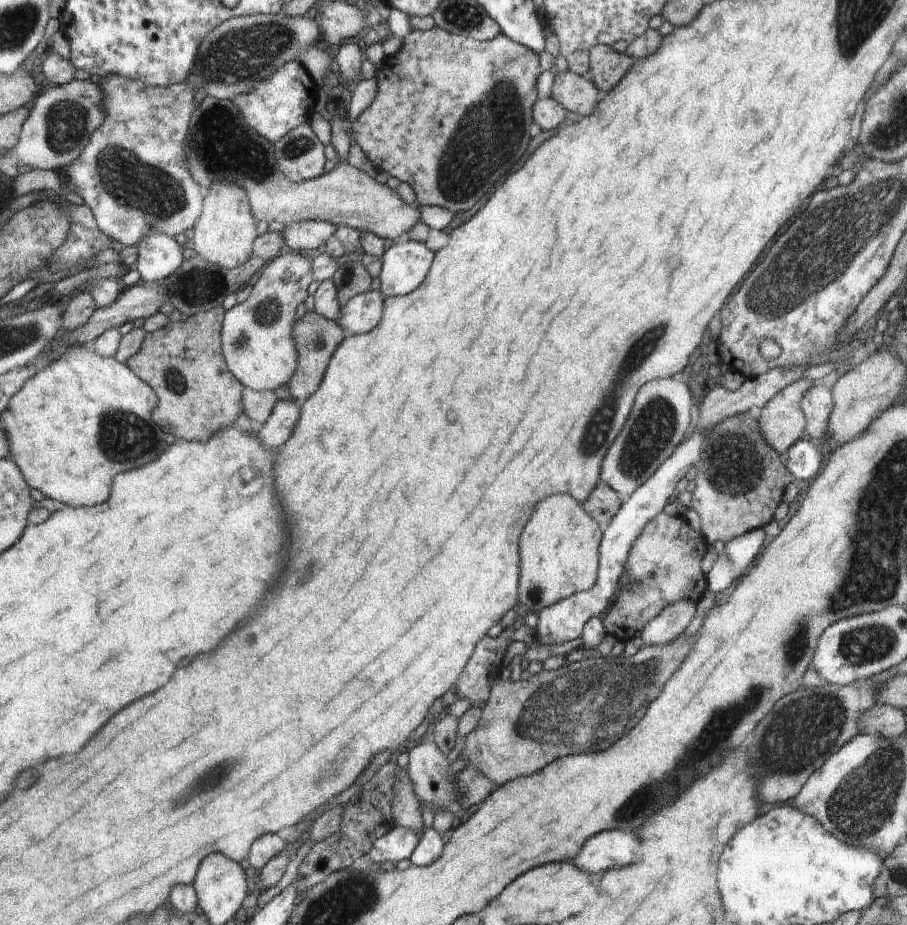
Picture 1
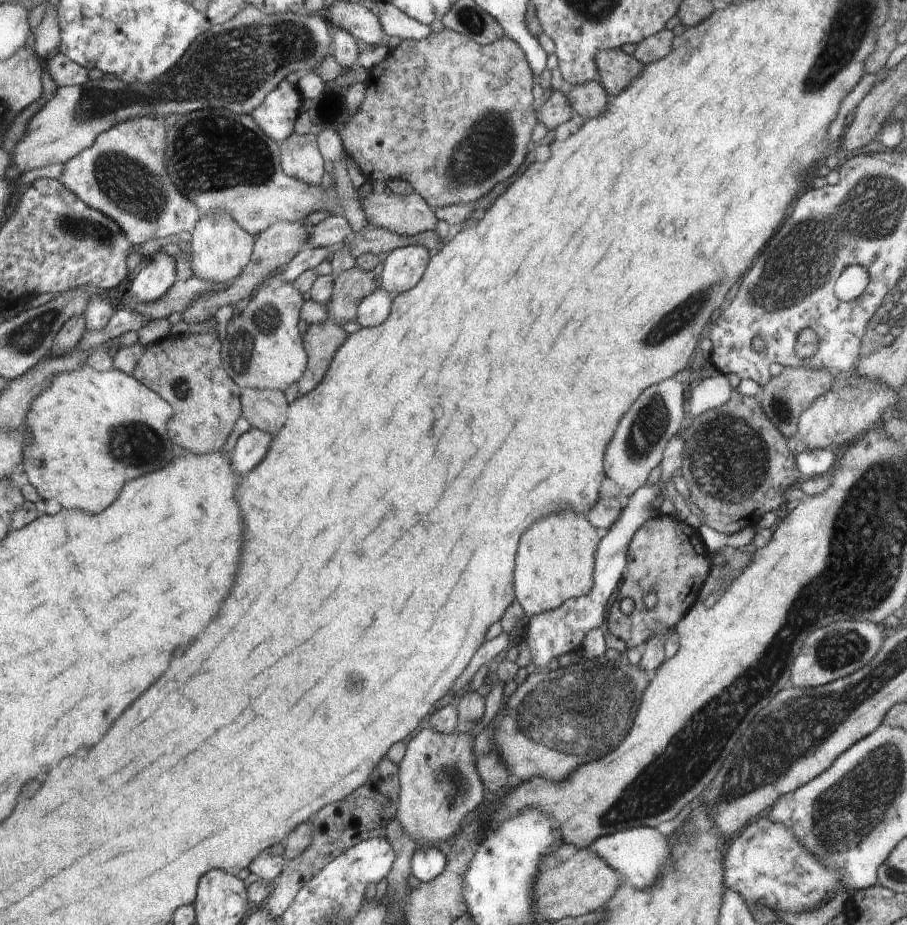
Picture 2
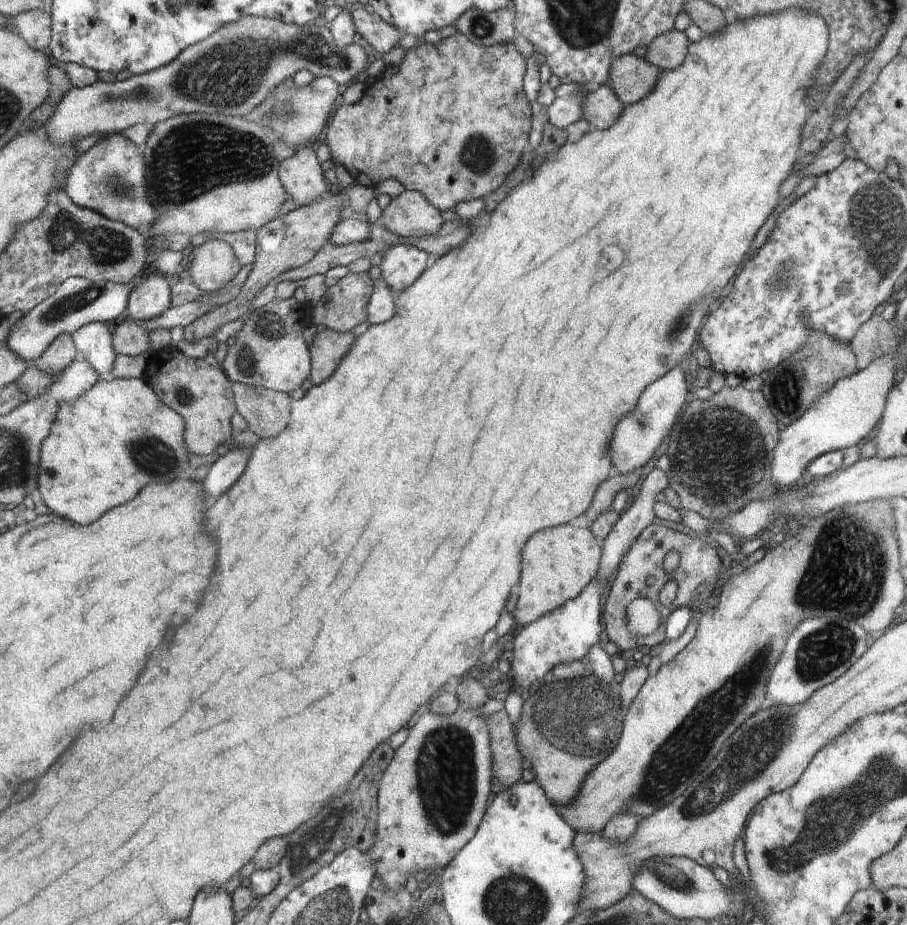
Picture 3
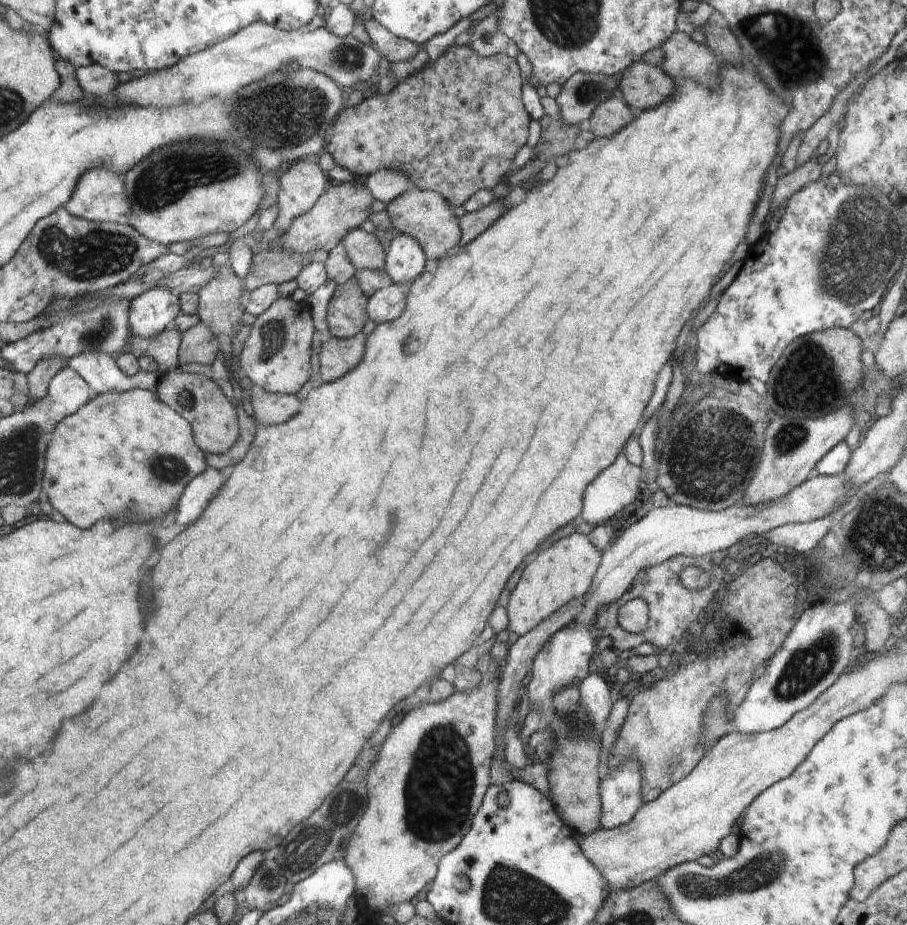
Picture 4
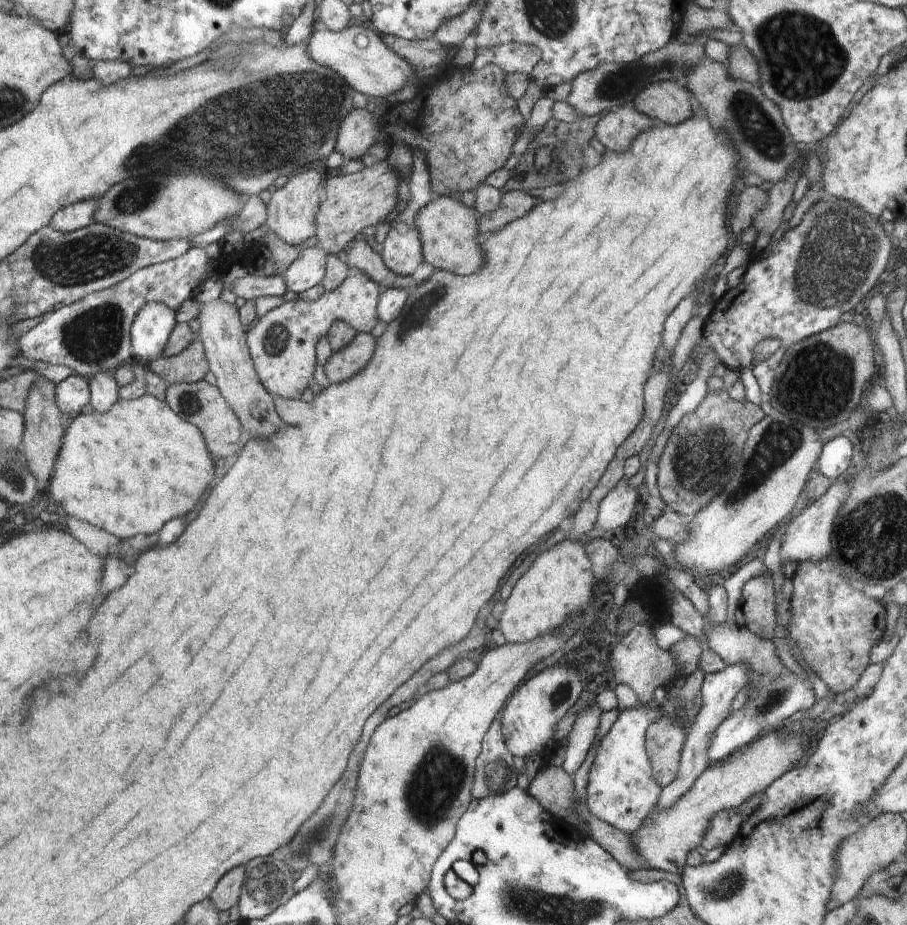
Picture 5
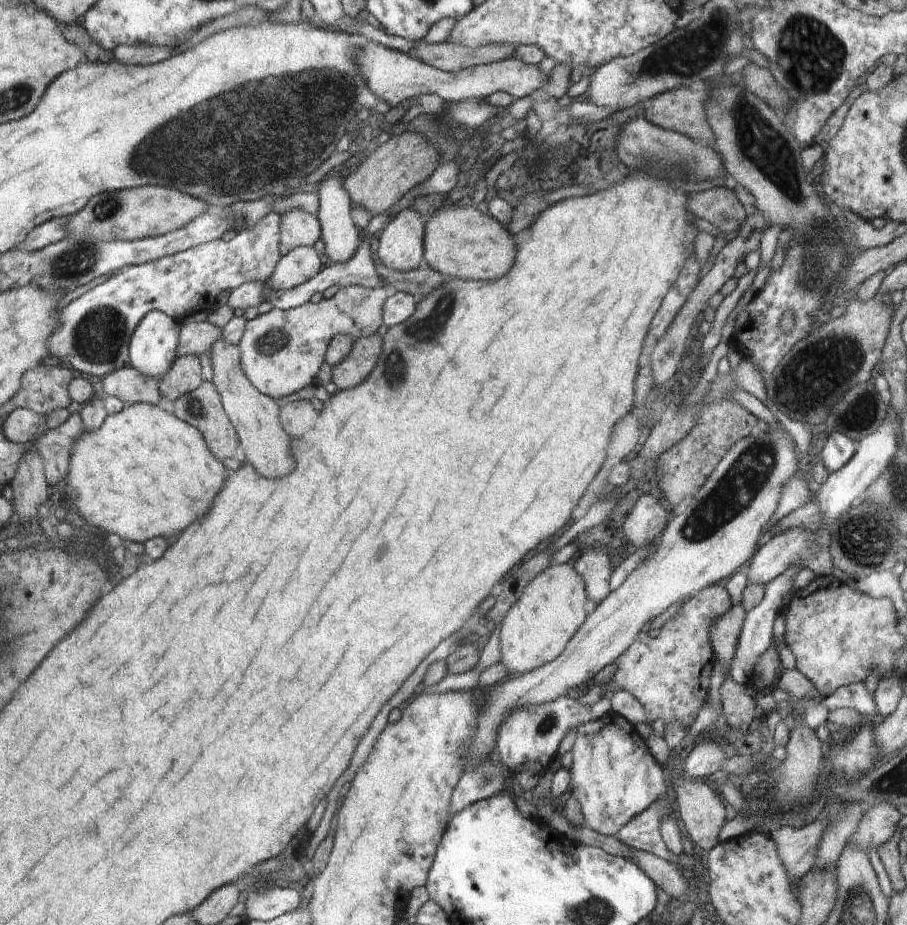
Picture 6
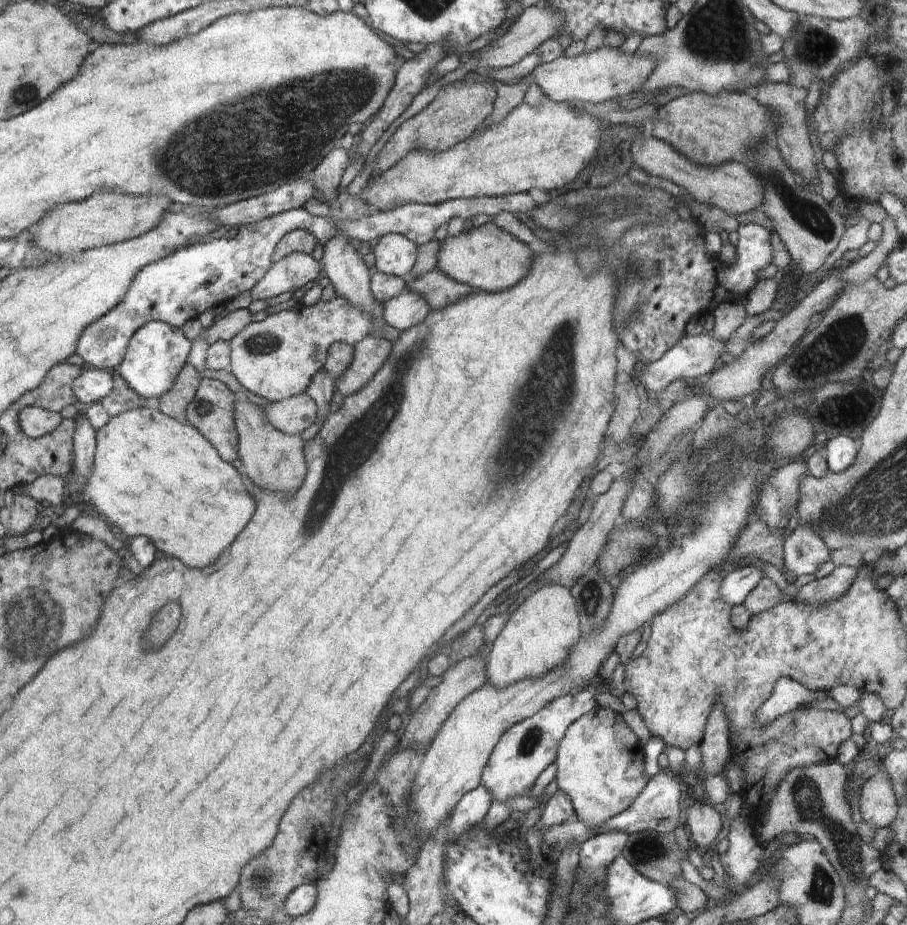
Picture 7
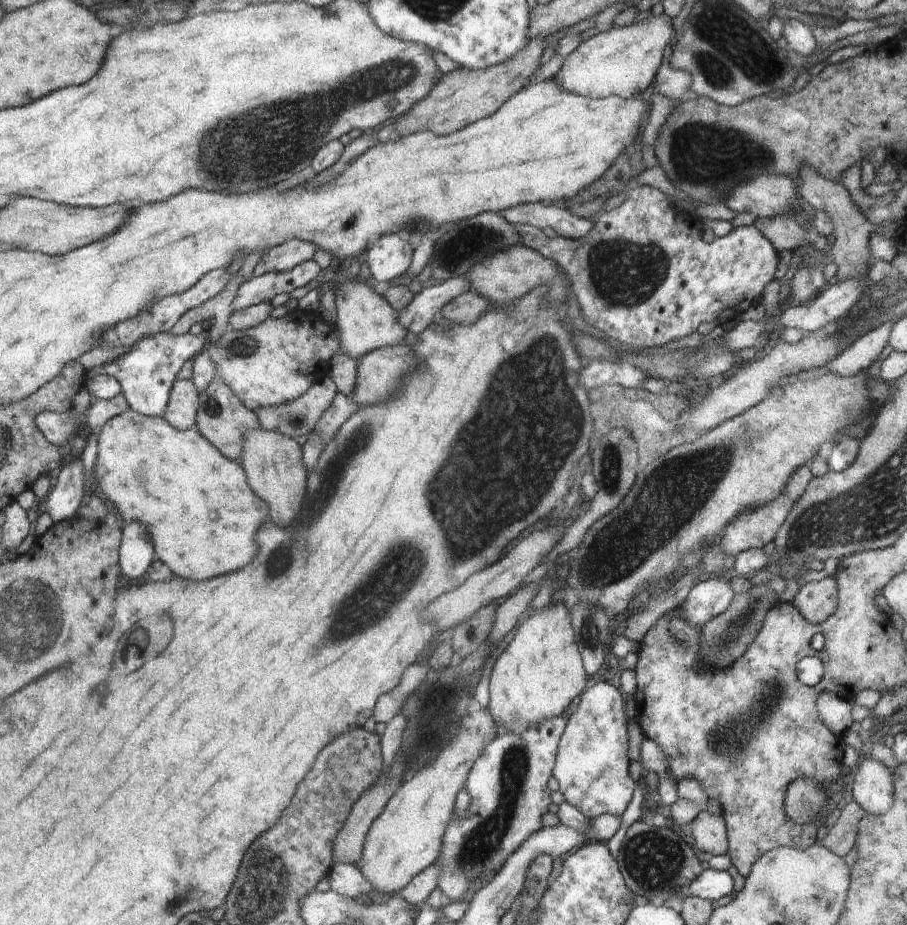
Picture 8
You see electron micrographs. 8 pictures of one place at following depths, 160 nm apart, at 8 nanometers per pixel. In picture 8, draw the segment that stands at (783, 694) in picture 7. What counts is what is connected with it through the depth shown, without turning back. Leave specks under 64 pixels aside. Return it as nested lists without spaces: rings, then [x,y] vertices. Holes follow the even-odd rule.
[[[822,691],[816,697],[815,703],[821,721],[837,737],[842,738],[854,724],[851,715],[853,700],[846,701],[833,692]]]

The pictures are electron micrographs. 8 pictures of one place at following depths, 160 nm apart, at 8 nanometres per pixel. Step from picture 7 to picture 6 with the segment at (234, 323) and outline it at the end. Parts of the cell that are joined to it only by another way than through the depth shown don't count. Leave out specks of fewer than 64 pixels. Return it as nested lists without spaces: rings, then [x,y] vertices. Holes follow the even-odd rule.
[[[190,321],[182,324],[182,356],[192,354],[194,334],[194,355],[209,354],[212,343],[222,335],[221,329],[206,321]]]

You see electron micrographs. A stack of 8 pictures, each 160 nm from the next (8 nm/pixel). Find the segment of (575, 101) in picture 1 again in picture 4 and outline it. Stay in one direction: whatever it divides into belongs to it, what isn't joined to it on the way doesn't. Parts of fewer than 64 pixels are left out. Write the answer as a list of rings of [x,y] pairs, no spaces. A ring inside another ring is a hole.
[[[620,95],[610,96],[593,110],[589,118],[590,130],[596,139],[612,137],[626,125],[632,124],[636,114]]]

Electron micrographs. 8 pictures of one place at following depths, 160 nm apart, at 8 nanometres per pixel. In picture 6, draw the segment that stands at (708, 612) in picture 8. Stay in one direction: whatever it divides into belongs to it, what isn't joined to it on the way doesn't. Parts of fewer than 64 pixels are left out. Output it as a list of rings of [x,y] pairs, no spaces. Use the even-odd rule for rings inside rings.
[[[804,527],[793,528],[784,531],[768,540],[756,554],[753,561],[750,562],[750,568],[746,571],[748,574],[748,583],[764,583],[771,581],[792,565],[797,563],[803,568],[810,568],[819,580],[821,576],[830,575],[832,572],[833,562],[831,559],[831,546],[820,546],[815,541],[814,531],[809,531]]]

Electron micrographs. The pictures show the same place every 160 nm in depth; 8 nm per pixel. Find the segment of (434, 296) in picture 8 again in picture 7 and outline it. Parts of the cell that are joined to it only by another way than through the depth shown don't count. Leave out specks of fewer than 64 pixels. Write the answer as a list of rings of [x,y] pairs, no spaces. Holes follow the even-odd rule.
[[[404,289],[398,296],[392,297],[382,306],[384,306],[386,324],[398,328],[401,332],[418,324],[431,310],[419,294],[408,289]]]

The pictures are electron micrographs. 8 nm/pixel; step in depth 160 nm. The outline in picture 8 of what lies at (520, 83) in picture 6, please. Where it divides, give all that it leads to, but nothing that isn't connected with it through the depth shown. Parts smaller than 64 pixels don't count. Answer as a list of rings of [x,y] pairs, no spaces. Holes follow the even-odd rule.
[[[666,13],[658,17],[652,14],[640,24],[629,27],[611,27],[581,43],[564,59],[562,67],[554,75],[564,91],[575,95],[601,99],[614,95],[623,99],[648,93],[658,71],[662,52],[672,43],[674,24]]]

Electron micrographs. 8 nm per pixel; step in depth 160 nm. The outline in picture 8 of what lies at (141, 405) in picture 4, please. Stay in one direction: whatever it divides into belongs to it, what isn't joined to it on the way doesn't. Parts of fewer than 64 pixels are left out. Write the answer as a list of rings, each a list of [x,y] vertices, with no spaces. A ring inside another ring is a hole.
[[[129,408],[102,426],[97,441],[94,480],[118,510],[124,526],[137,522],[149,528],[156,558],[176,576],[194,580],[214,578],[234,572],[254,558],[254,534],[262,526],[260,522],[269,520],[266,518],[269,516],[268,502],[250,490],[245,470],[234,460],[227,459],[201,431],[196,428],[176,430],[163,416],[149,417]]]

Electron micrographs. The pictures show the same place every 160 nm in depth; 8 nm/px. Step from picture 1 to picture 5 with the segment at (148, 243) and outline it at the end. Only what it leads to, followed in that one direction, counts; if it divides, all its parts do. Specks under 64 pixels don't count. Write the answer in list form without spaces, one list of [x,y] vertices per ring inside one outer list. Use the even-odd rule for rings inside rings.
[[[145,302],[131,326],[133,360],[148,364],[156,360],[177,326],[176,311],[161,302]]]

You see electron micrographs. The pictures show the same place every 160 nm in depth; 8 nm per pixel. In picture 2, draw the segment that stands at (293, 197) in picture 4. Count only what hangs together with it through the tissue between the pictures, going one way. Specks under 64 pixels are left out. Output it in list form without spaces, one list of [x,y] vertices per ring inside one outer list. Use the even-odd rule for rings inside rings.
[[[291,134],[282,141],[280,167],[289,176],[311,185],[320,185],[324,176],[324,160],[316,144],[317,135]]]

